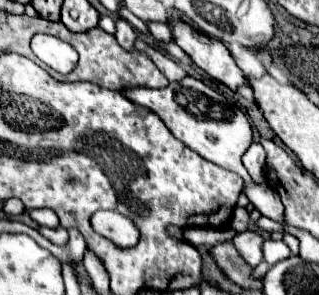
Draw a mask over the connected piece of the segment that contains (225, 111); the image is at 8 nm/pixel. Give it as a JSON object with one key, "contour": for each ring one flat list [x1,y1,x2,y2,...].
{"contour":[[187,76,181,82,171,82,167,88,131,88,123,90,121,94,127,96,131,102,147,106,155,114,159,114,167,128,199,156,215,162,225,170,237,172,245,182,249,180,241,158,253,142,253,126,239,106,231,104,223,94,207,86,203,80]]}

